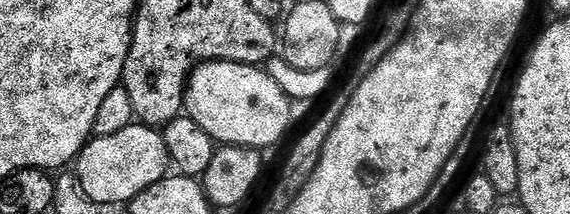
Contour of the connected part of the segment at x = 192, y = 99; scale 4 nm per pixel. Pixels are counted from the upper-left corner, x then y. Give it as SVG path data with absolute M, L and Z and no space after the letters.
M208 61L205 65L201 65L198 69L193 70L193 74L189 76L189 80L185 86L184 112L191 119L195 119L195 123L199 123L199 127L203 127L203 131L207 131L207 135L211 135L214 141L221 145L243 145L247 149L265 151L268 145L279 144L284 139L285 132L289 129L289 105L291 106L290 97L283 91L283 87L279 87L279 83L275 83L275 79L269 77L268 72L264 68L235 63L234 61Z

